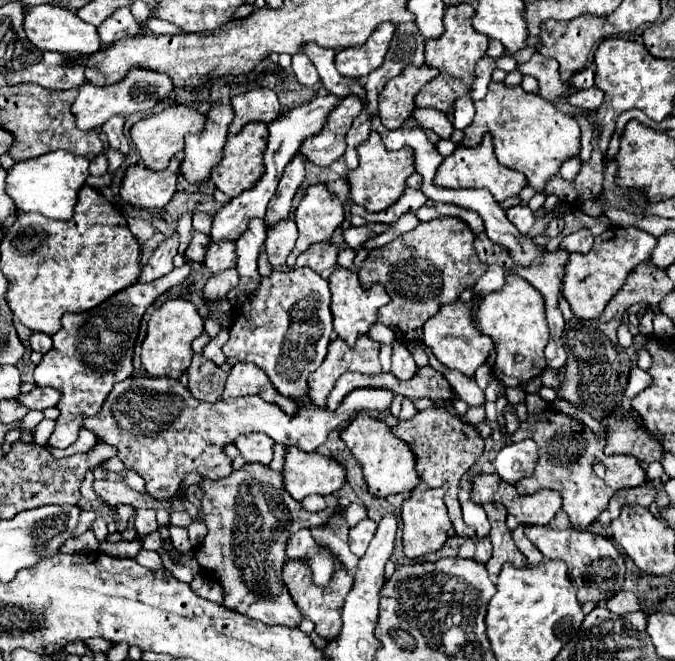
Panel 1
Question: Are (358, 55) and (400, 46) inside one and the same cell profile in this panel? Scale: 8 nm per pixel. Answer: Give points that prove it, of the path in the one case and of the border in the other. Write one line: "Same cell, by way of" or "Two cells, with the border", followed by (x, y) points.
Two cells, with the border (363, 80), (384, 63), (384, 58), (388, 53), (390, 42), (395, 32), (395, 25)

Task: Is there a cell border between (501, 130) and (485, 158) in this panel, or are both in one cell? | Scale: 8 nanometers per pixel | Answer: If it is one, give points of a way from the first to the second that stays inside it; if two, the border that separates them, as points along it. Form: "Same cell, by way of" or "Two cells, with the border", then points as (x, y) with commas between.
Two cells, with the border (462, 143), (464, 146), (477, 146), (480, 144), (483, 135), (490, 133), (494, 141), (498, 162), (502, 166), (517, 170), (522, 174)

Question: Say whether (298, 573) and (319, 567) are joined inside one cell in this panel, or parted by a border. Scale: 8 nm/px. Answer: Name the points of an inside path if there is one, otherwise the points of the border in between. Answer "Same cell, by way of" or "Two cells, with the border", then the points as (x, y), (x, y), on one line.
Two cells, with the border (287, 560), (304, 561), (310, 569), (313, 583), (320, 588), (328, 586), (340, 564)

